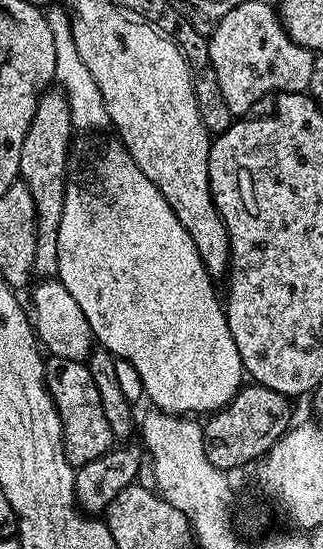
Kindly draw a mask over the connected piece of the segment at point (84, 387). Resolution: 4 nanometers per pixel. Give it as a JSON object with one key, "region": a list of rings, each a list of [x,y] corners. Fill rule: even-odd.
{"region":[[[49,356],[44,362],[44,382],[56,404],[62,423],[66,459],[72,466],[79,467],[90,463],[90,459],[98,459],[113,448],[114,438],[110,423],[106,423],[98,387],[85,362]]]}

